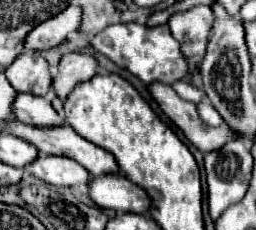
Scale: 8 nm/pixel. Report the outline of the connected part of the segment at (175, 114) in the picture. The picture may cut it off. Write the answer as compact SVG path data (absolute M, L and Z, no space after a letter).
M150 85L148 89L152 97L158 101L160 109L182 129L186 139L194 143L194 147L200 149L202 153L218 151L226 145L226 141L238 139L238 133L228 125L222 127L206 125L200 119L196 105L180 99L180 95L170 85Z

